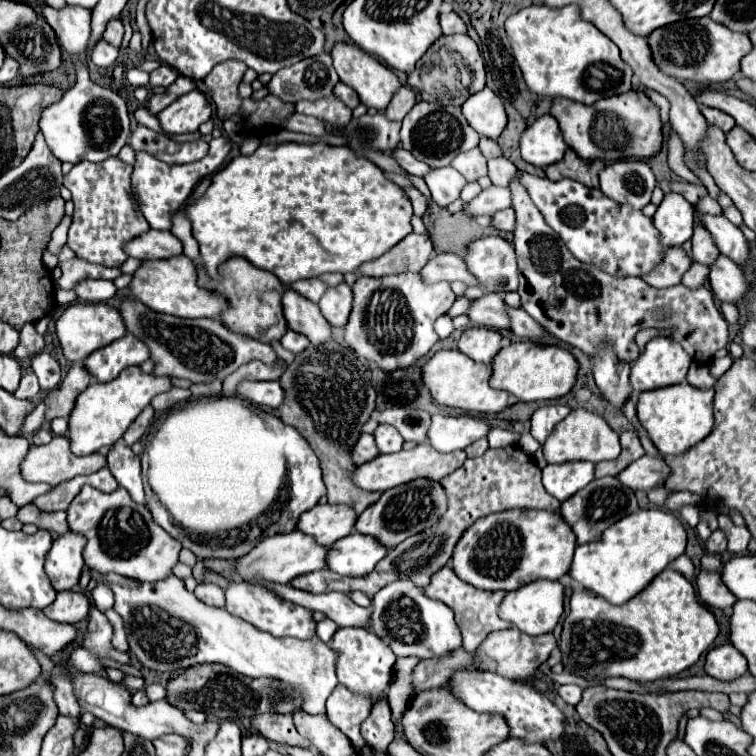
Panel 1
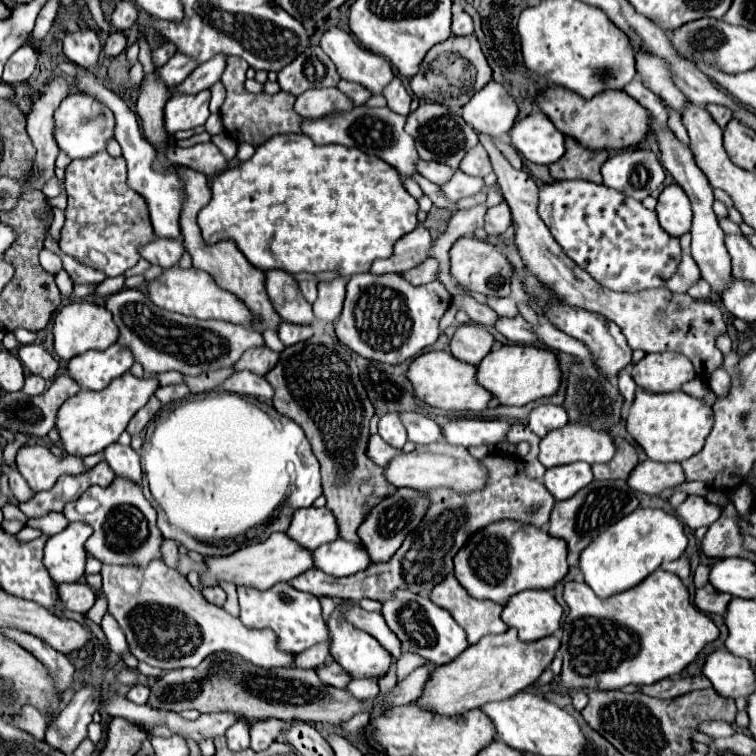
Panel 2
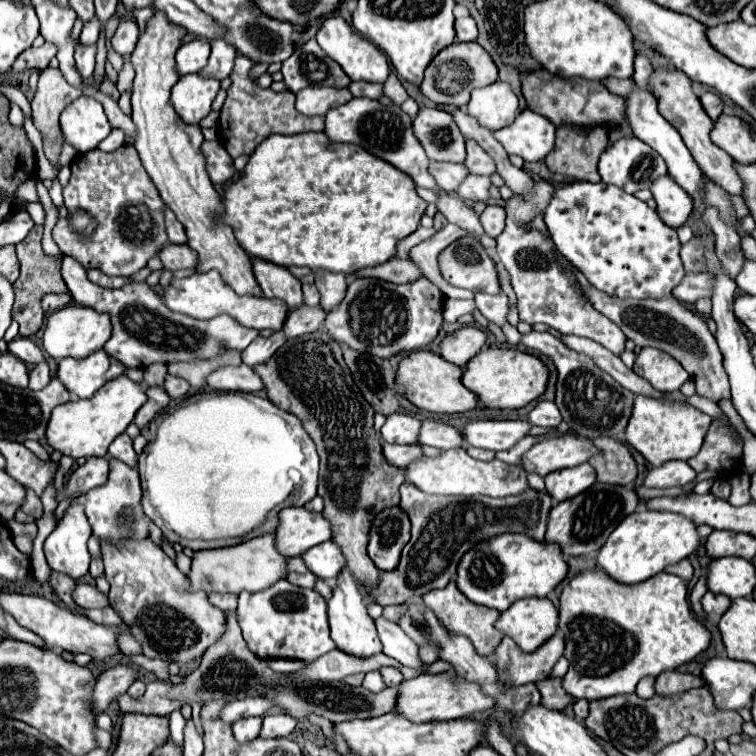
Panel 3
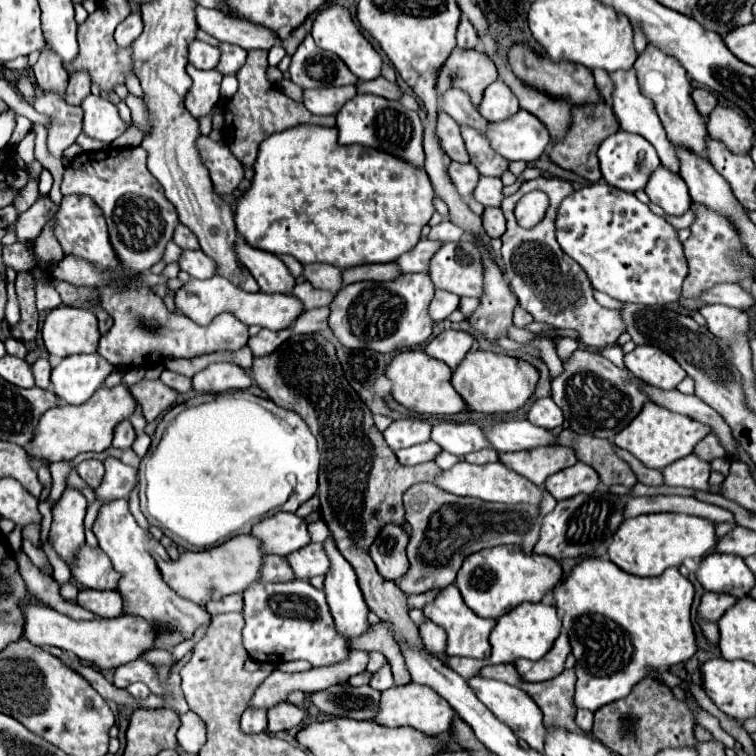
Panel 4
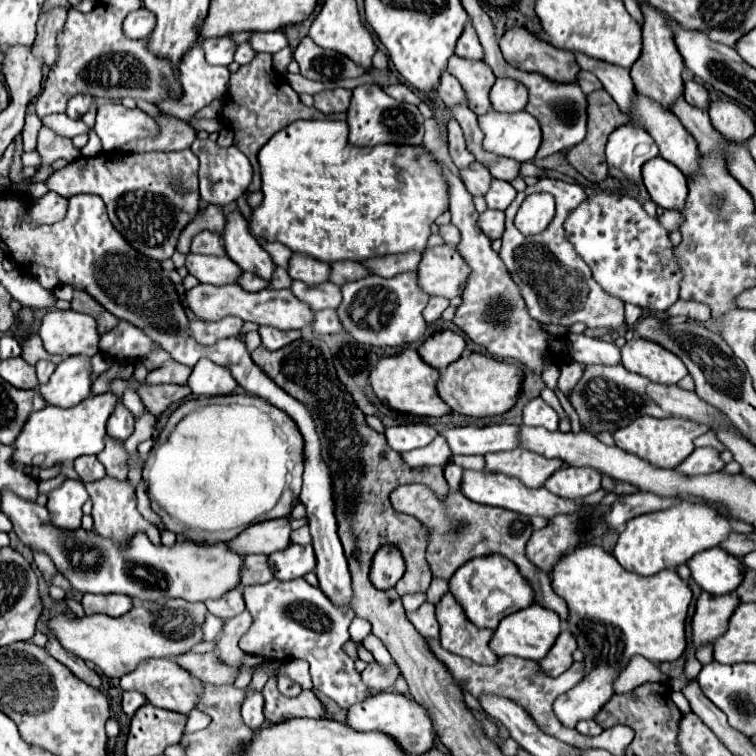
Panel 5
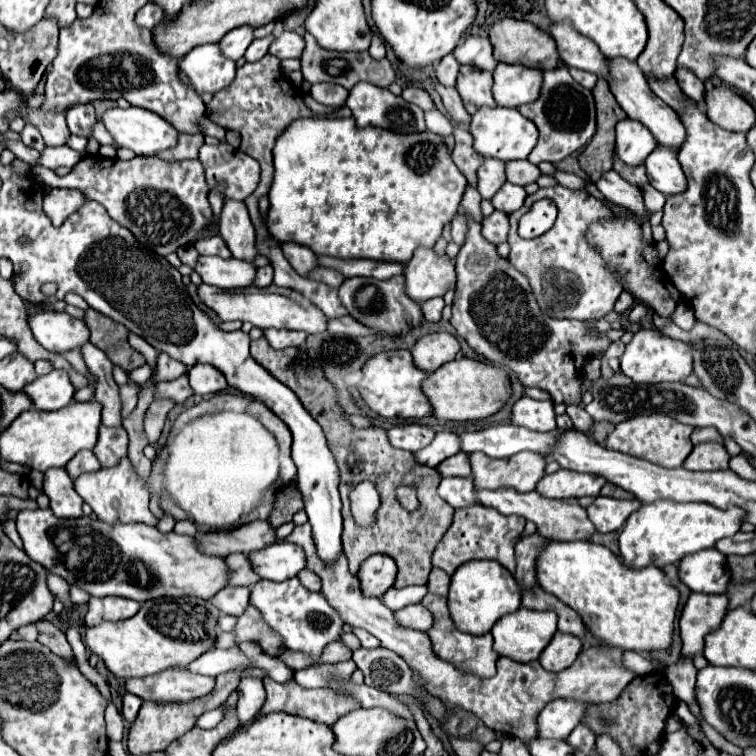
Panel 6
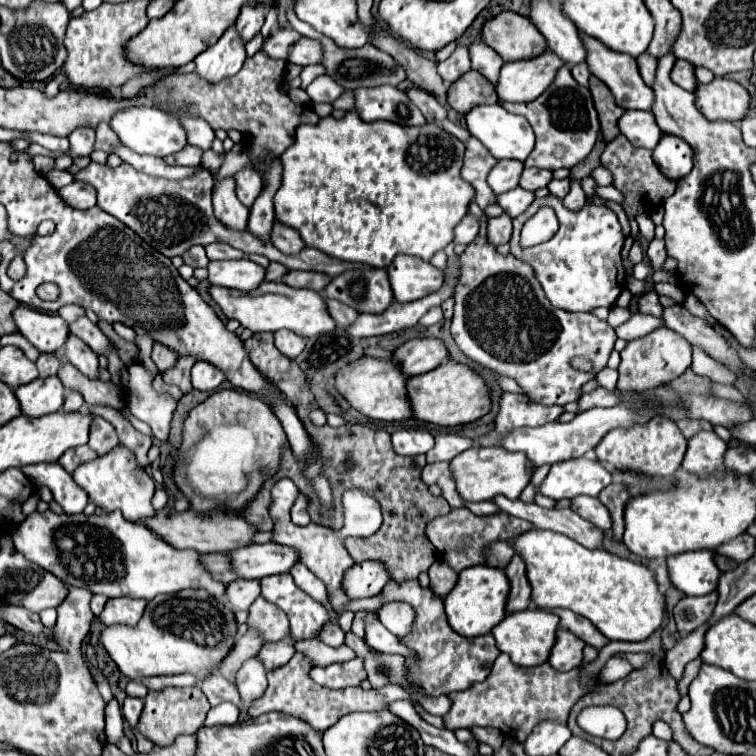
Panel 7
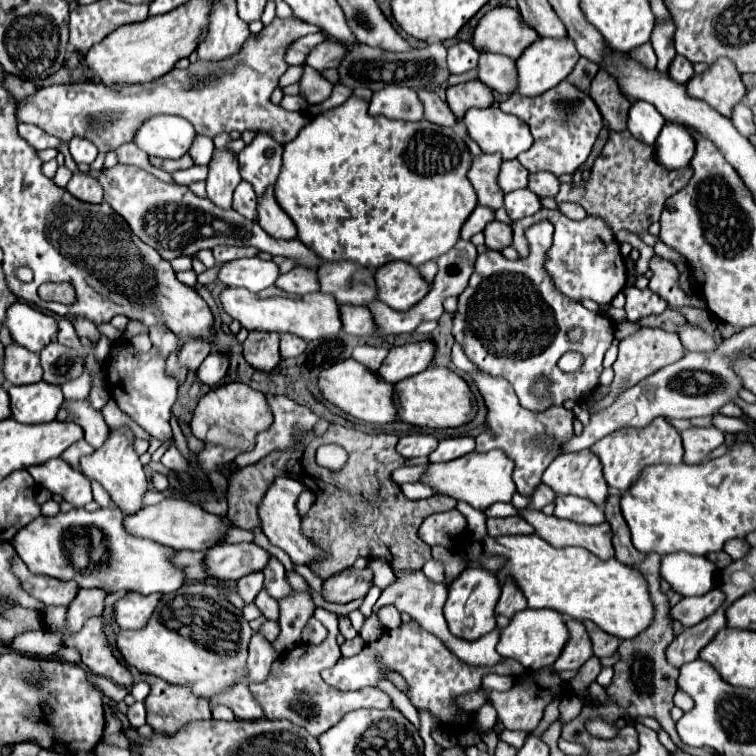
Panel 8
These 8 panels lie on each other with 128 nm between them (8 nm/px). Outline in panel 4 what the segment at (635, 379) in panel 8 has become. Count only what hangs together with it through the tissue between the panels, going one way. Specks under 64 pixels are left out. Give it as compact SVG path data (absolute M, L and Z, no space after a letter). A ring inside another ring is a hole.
M636 346L624 354L624 366L644 382L660 388L674 390L678 382L686 378L684 368L666 352L654 346Z

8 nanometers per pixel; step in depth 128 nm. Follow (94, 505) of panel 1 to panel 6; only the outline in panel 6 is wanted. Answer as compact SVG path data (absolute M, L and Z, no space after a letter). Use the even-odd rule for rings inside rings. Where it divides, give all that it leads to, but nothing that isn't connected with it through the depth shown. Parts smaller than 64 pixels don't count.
M102 424L96 448L92 448L92 452L96 454L100 464L106 466L106 468L118 464L118 460L124 458L126 452L128 452L128 434L126 434L126 430L122 426L120 428L108 428L108 426Z

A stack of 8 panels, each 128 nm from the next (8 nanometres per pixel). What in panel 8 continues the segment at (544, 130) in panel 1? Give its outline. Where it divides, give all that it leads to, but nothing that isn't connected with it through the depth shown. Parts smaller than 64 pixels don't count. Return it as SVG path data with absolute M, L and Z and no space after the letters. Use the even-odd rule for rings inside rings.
M498 106L482 110L472 108L464 116L464 124L468 136L482 148L484 154L500 152L504 160L512 160L532 146L528 126L520 118L502 112Z

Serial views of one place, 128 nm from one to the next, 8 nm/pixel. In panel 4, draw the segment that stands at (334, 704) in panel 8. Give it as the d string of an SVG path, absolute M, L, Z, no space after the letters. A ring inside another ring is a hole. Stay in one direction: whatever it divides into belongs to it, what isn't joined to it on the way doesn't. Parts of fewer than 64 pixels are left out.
M290 702L276 704L268 710L268 732L280 732L290 730L294 726L300 726L308 718L306 706L294 706Z

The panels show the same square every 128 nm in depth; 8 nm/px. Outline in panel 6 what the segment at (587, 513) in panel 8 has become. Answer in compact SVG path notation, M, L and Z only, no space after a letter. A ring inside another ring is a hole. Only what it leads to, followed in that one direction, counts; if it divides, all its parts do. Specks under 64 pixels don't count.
M598 496L594 502L586 508L590 522L596 526L598 532L614 532L620 530L626 522L626 518L640 506L638 500L614 500Z

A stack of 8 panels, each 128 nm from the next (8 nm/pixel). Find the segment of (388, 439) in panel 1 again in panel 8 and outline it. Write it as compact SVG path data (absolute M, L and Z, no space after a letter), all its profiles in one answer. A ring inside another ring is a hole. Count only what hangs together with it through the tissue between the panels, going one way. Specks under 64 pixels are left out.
M408 434L402 436L398 442L398 454L404 458L414 458L414 456L428 456L436 450L438 440L432 434Z

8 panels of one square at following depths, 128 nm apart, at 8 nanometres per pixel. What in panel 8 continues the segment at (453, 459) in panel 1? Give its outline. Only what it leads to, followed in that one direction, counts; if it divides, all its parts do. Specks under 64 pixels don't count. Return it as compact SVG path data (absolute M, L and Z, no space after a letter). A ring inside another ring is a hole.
M520 510L520 514L534 526L536 534L554 548L582 546L592 554L596 554L600 560L614 558L612 532L608 522L596 526L584 526L584 524L574 524L572 520L546 516L540 510Z

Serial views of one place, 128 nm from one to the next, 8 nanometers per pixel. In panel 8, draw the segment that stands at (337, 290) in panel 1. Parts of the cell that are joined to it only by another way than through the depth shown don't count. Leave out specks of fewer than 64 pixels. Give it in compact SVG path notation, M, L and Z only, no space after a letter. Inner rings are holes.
M268 188L268 192L264 192L264 200L258 200L258 224L274 238L296 238L296 226L292 224L292 218L276 202L274 188Z

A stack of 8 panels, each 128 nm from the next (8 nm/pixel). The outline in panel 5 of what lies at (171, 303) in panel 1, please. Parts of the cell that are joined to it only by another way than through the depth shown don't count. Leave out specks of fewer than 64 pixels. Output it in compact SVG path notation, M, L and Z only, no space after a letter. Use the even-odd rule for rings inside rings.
M198 284L192 290L188 290L188 306L202 320L220 320L224 316L238 316L246 322L254 322L258 326L274 326L280 330L302 330L306 326L312 326L314 316L308 304L300 302L296 296L292 300L292 292L288 288L274 290L270 286L260 292L246 292L240 284L226 284L226 286Z

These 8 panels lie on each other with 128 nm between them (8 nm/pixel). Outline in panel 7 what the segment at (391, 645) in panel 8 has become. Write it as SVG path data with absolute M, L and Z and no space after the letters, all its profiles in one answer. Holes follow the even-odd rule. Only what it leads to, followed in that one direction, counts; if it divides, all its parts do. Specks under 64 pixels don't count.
M390 580L382 588L380 596L385 602L408 602L416 612L412 632L408 636L400 638L400 642L404 646L408 646L414 654L418 654L418 660L406 658L404 666L406 666L408 680L412 680L414 686L420 686L426 696L440 696L440 694L466 690L474 682L486 680L494 660L500 654L498 648L494 646L492 634L484 634L480 638L464 638L464 636L456 634L446 622L442 598L436 596L430 588L422 588L418 580L404 580L404 582ZM360 656L348 662L336 662L330 666L316 666L310 672L312 680L326 688L346 688L346 686L360 686L366 680L364 660Z

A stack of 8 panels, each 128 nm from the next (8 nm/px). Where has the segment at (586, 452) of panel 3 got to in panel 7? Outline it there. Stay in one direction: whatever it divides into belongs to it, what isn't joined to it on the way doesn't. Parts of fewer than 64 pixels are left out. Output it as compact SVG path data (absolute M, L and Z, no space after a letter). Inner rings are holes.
M474 446L454 460L450 460L450 472L456 482L458 494L468 502L482 502L482 500L494 500L494 496L502 494L510 500L516 500L520 492L528 486L530 474L528 474L528 458L524 458L524 452L504 452L504 448L482 448Z

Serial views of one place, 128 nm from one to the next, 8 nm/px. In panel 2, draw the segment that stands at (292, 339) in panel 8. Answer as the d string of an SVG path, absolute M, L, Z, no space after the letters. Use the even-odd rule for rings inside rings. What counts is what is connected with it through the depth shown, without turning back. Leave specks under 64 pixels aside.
M268 346L250 348L244 352L244 356L236 362L236 370L250 370L254 374L264 376L268 370L272 370L278 362L278 352L270 350Z

